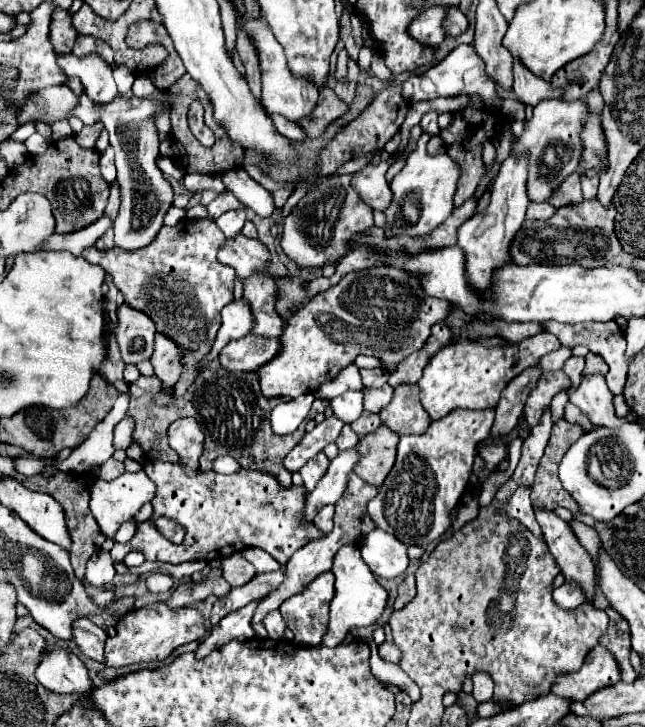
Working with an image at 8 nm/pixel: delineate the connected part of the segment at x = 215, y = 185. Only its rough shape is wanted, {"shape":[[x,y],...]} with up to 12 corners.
{"shape":[[184,174],[182,184],[190,192],[226,188],[218,176]]}

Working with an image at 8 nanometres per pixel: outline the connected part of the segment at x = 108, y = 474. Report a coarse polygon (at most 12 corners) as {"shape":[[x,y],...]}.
{"shape":[[110,458],[100,466],[100,478],[112,480],[124,472],[124,464]]}

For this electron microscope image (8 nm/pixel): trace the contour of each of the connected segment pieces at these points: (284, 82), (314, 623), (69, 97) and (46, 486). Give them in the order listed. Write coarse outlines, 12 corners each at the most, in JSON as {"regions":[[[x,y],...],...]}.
{"regions":[[[262,18],[242,28],[260,54],[262,106],[288,120],[312,112],[318,86],[296,78]],[[332,572],[280,606],[294,642],[318,646],[328,630]],[[68,86],[36,90],[24,102],[18,124],[62,120],[74,106]],[[56,472],[22,484],[60,502],[72,538],[70,560],[84,578],[104,536],[90,514],[88,478]]]}

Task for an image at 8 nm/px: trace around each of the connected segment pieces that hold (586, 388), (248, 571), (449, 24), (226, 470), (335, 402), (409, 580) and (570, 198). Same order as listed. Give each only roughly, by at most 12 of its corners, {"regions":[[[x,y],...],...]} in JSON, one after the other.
{"regions":[[[586,374],[568,390],[594,426],[620,426],[604,376]],[[240,552],[224,560],[224,580],[244,586],[256,568]],[[454,6],[448,10],[444,32],[458,36],[468,28],[466,16]],[[232,456],[214,460],[214,470],[234,474],[240,464]],[[362,390],[330,400],[332,414],[350,424],[362,414]],[[408,574],[394,600],[394,610],[404,608],[416,596],[414,574]],[[574,172],[556,188],[556,208],[580,204],[580,174]]]}

